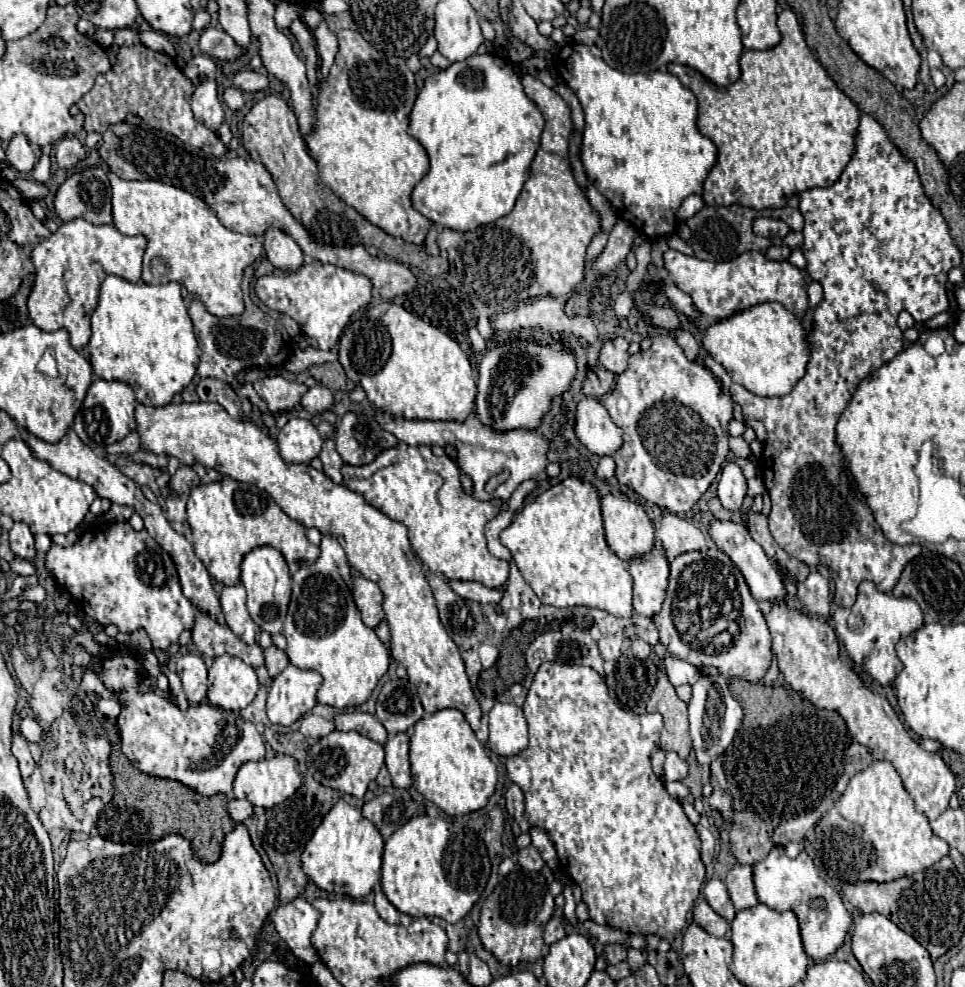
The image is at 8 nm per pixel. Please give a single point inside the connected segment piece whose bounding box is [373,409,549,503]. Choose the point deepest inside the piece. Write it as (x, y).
(481, 452)

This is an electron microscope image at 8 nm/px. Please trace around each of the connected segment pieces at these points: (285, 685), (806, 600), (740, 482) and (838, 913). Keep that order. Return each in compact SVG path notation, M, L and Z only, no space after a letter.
M295 665L273 679L267 697L267 715L273 725L293 725L309 709L317 705L317 691L323 683L321 673L305 671Z
M813 571L803 583L797 583L797 597L811 615L829 617L829 583L821 573Z
M727 463L723 467L723 475L719 479L717 497L721 505L729 511L739 511L747 493L747 481L737 463Z
M775 847L765 857L765 861L757 863L753 869L755 869L755 889L759 895L759 901L769 905L775 911L791 909L797 915L805 953L813 961L827 959L843 945L853 923L851 913L843 905L841 893L833 885L829 885L825 877L819 875L813 859L805 851L801 851L795 859L791 859L785 855L783 849Z

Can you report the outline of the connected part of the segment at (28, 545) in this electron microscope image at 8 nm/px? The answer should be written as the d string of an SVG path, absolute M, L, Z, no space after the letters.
M15 523L13 529L9 531L9 541L11 541L11 551L17 557L27 561L35 557L35 541L27 523Z

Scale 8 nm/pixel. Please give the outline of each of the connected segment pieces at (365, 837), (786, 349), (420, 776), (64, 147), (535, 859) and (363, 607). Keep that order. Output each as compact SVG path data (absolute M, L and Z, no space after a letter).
M343 799L333 805L301 855L303 871L319 889L335 895L343 893L355 899L369 895L381 881L381 859L383 837L379 829L365 819L359 809L347 805Z
M761 303L721 323L713 323L703 335L703 347L719 361L735 383L759 397L781 397L791 393L807 371L809 349L801 319L779 303Z
M441 709L417 721L411 735L409 757L413 787L451 817L461 817L485 807L495 791L497 767L485 753L483 743L477 741L465 715L457 709Z
M65 137L59 141L57 145L57 151L55 151L55 157L57 157L57 163L59 167L71 167L75 165L81 157L85 157L85 149L83 145L79 145L79 139L75 137Z
M533 845L523 847L523 849L519 851L519 863L521 863L521 867L527 869L527 871L539 871L539 869L545 865L545 861L541 859L541 853L539 853Z
M357 575L355 577L353 597L355 597L357 609L361 611L363 623L367 627L375 629L385 619L385 613L383 613L383 593L381 593L381 589L373 581Z

